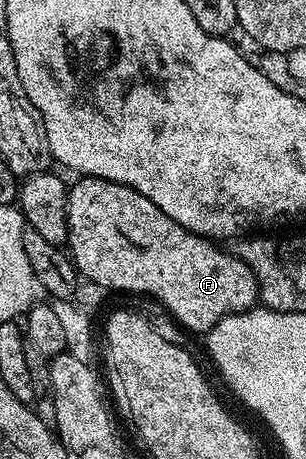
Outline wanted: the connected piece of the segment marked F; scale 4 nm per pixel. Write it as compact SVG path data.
M82 177L77 181L79 183L71 182L66 191L66 234L68 236L68 254L83 280L95 282L96 285L105 289L115 287L118 291L147 291L150 295L158 295L159 301L167 307L163 308L190 333L193 331L199 331L199 333L211 331L224 316L249 311L259 302L258 282L254 276L254 271L243 259L238 258L237 254L230 252L229 255L228 252L221 251L218 248L221 246L215 245L211 240L203 239L200 235L193 235L188 229L184 229L176 221L172 221L172 217L168 217L160 209L156 209L156 205L152 205L152 201L148 201L148 197L136 193L130 187L113 183L107 179Z

